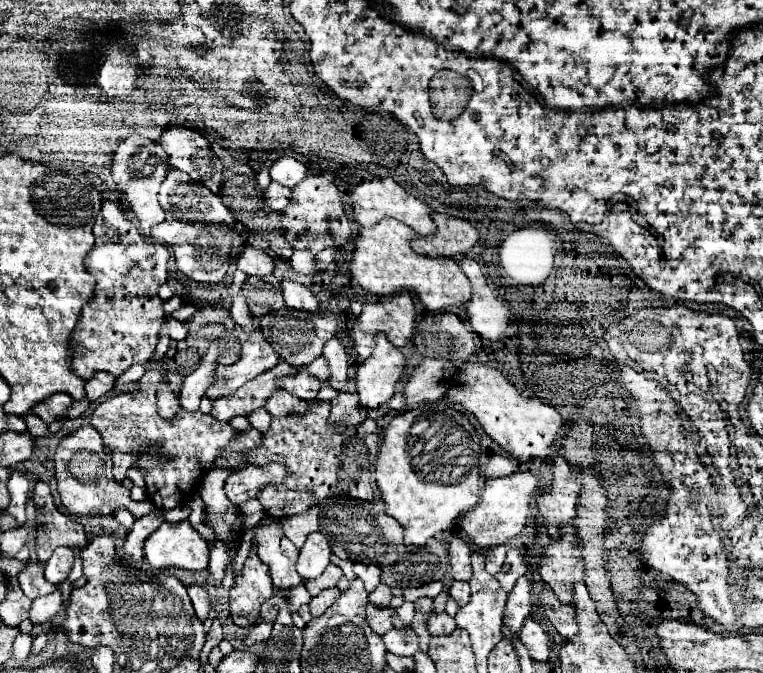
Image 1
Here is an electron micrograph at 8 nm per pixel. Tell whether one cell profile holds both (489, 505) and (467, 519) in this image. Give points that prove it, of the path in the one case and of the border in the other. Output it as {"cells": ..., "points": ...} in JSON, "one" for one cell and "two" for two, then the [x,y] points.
{"cells":"one","points":[[478,515]]}

